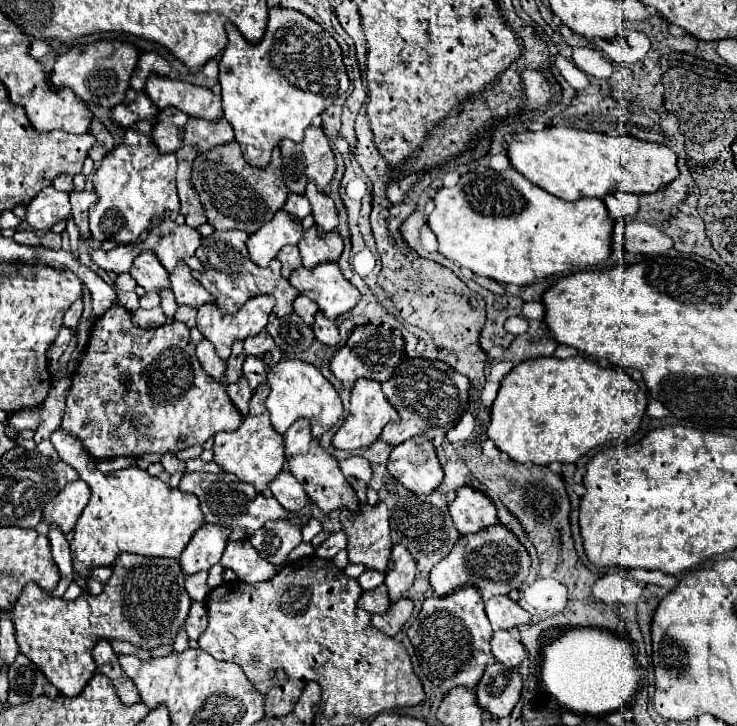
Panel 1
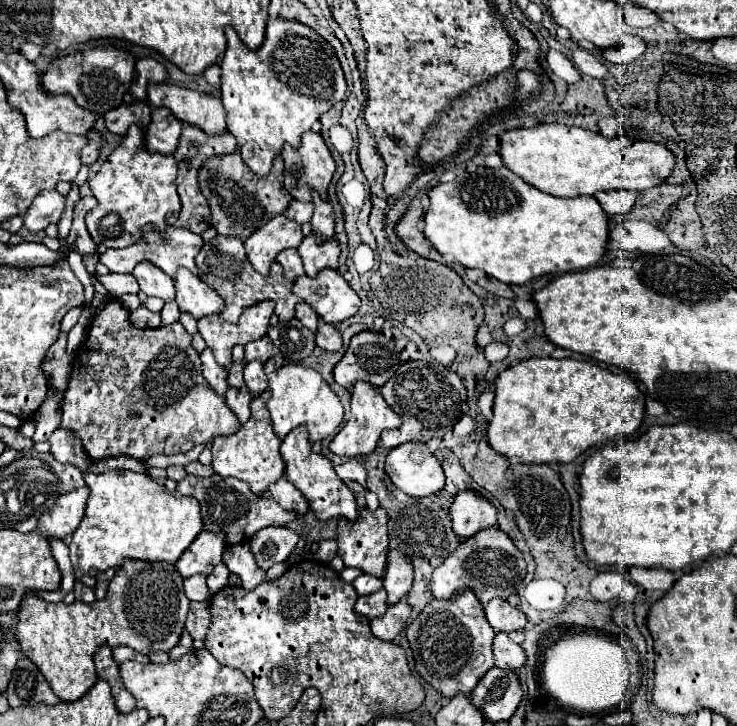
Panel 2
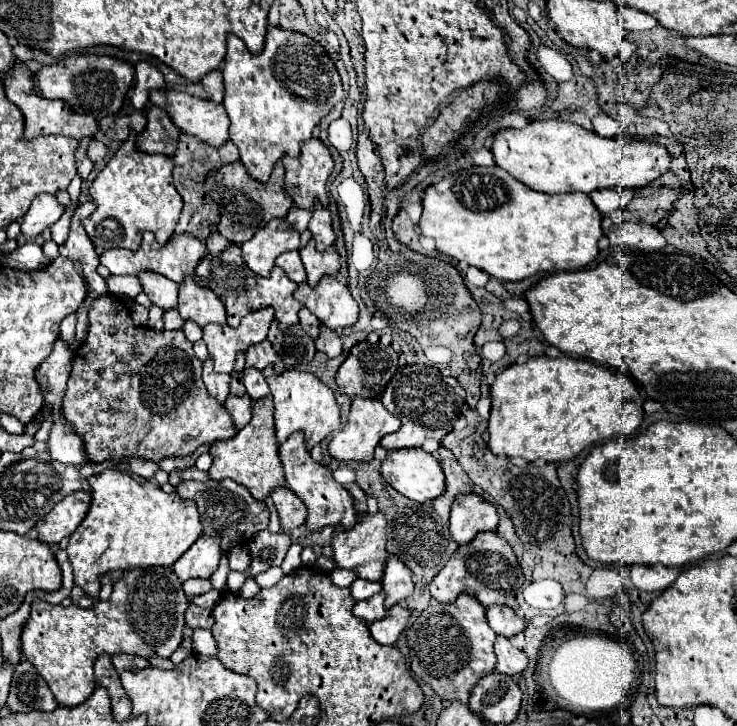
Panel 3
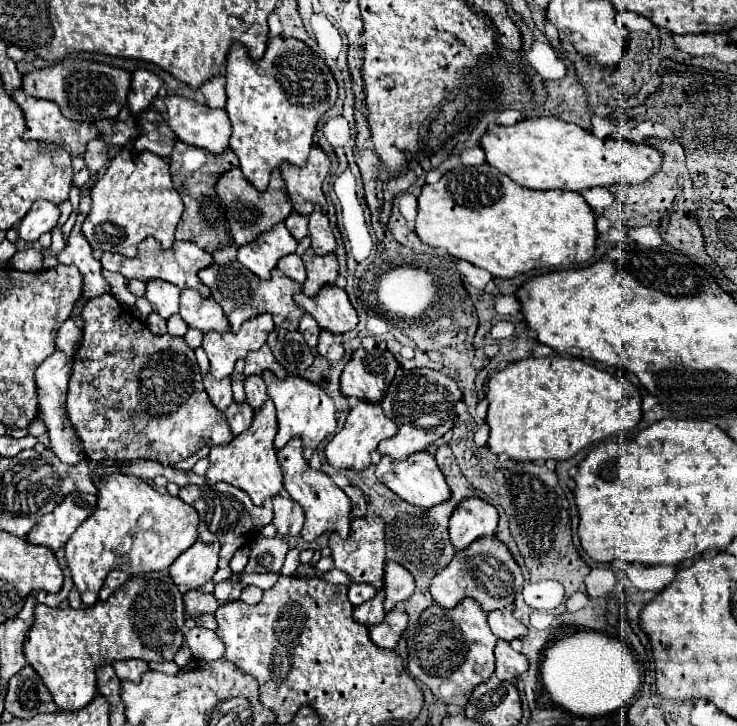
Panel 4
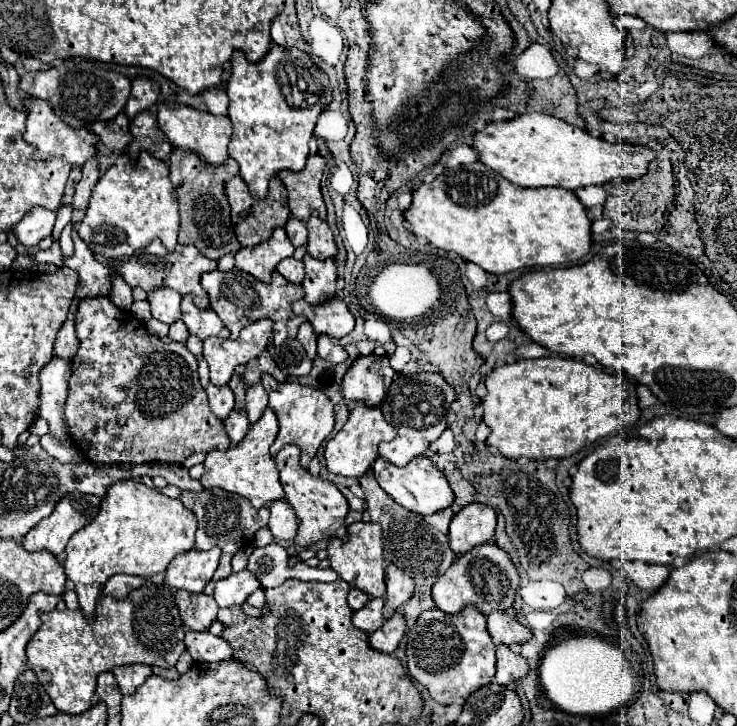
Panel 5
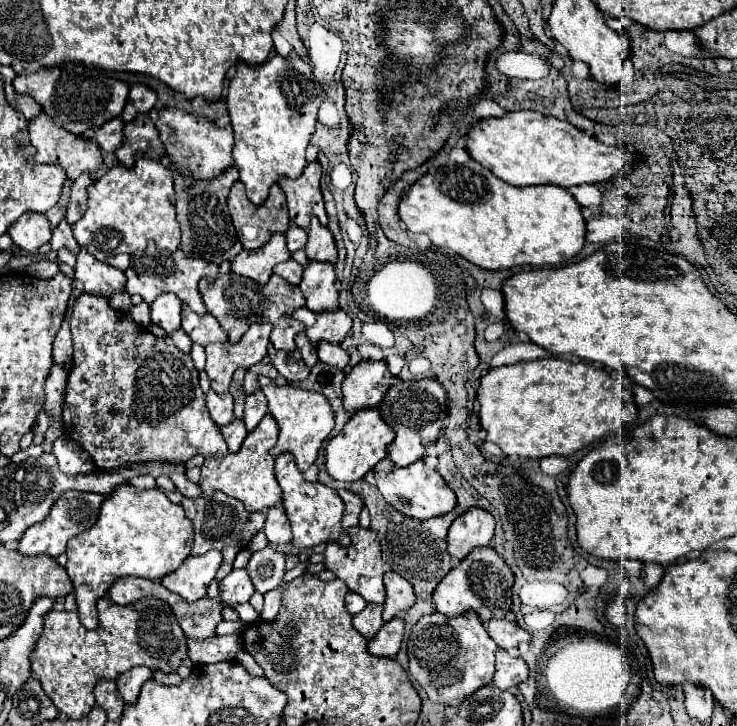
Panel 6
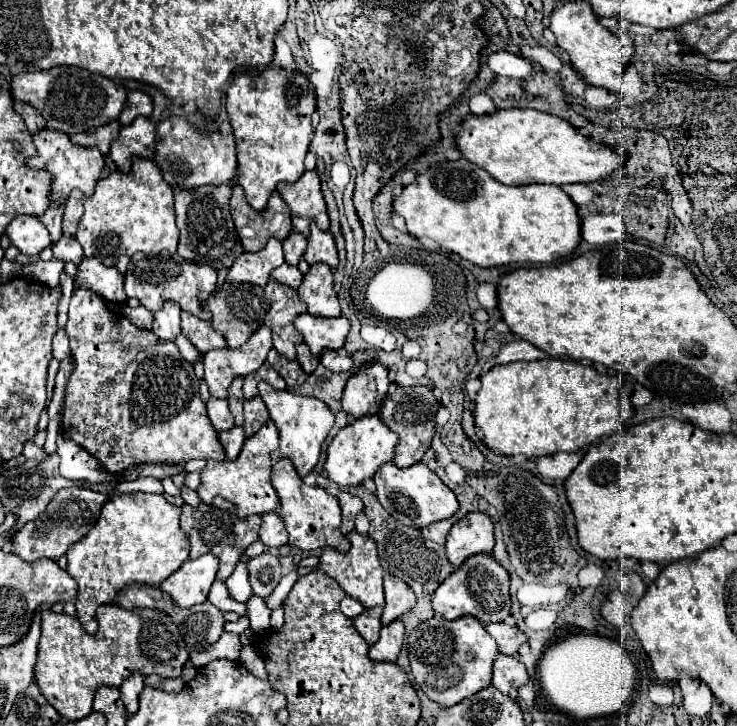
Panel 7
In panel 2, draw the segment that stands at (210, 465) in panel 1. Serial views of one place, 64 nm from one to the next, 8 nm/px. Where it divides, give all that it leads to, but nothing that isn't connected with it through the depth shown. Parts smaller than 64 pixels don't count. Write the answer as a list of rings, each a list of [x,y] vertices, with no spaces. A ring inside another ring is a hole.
[[[190,462],[188,466],[186,466],[186,474],[194,474],[194,476],[212,476],[214,474],[214,470],[210,468],[210,464],[208,466],[204,466],[202,462]]]

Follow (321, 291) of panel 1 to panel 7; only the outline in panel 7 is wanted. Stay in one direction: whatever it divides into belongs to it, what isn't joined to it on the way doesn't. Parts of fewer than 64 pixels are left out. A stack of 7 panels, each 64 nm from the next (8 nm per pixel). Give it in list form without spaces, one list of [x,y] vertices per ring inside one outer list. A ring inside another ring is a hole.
[[[308,312],[296,316],[294,326],[304,336],[304,342],[310,346],[314,356],[320,356],[324,348],[338,350],[344,346],[346,334],[350,332],[350,322],[346,316],[338,318],[318,318],[308,316]]]

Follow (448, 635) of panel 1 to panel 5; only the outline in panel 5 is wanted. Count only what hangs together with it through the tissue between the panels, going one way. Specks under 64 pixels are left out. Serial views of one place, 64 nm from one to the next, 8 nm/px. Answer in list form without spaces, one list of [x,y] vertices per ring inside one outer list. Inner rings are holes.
[[[438,608],[422,612],[416,626],[406,634],[408,672],[424,684],[430,696],[440,704],[464,704],[466,698],[494,678],[496,644],[486,630],[486,618],[478,608],[462,608],[460,614],[448,616]]]

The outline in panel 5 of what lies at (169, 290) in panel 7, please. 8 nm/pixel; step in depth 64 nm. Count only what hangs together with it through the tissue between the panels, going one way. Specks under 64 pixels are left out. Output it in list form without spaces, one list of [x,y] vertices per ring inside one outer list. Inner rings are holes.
[[[152,240],[146,248],[140,248],[132,258],[126,262],[120,262],[114,266],[116,272],[130,284],[140,286],[146,292],[158,288],[158,286],[170,286],[178,290],[180,294],[194,294],[194,302],[198,308],[208,308],[208,292],[200,286],[200,276],[208,270],[216,270],[216,260],[208,260],[204,254],[198,252],[198,248],[192,248],[190,244],[178,244],[172,252],[168,252],[158,240]]]

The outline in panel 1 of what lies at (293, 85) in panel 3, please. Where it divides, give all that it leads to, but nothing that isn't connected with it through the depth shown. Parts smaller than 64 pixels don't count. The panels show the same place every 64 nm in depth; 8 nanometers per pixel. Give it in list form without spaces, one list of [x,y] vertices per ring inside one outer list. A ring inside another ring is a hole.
[[[282,6],[270,8],[266,34],[260,42],[248,42],[232,22],[226,24],[226,34],[228,46],[220,58],[224,118],[232,124],[244,158],[262,168],[282,138],[300,142],[306,126],[348,90],[342,48],[310,16]]]

